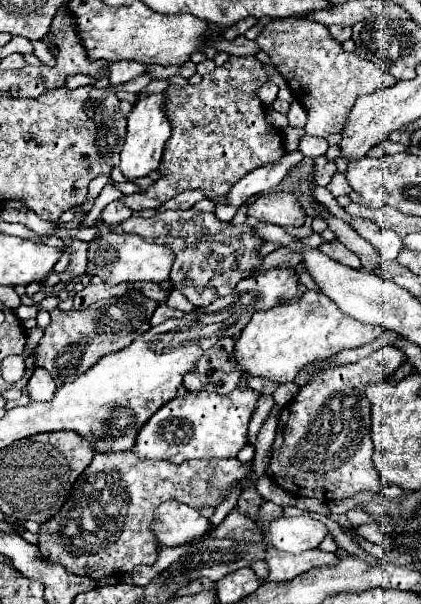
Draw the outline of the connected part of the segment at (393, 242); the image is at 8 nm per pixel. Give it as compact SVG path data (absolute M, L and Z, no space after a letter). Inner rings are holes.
M343 215L343 219L345 219L363 239L367 239L367 241L379 251L382 259L397 259L397 255L401 253L403 243L401 243L401 239L399 239L399 235L397 235L395 231L385 231L385 229L377 227L375 223L371 223L371 221L355 223L349 215Z

